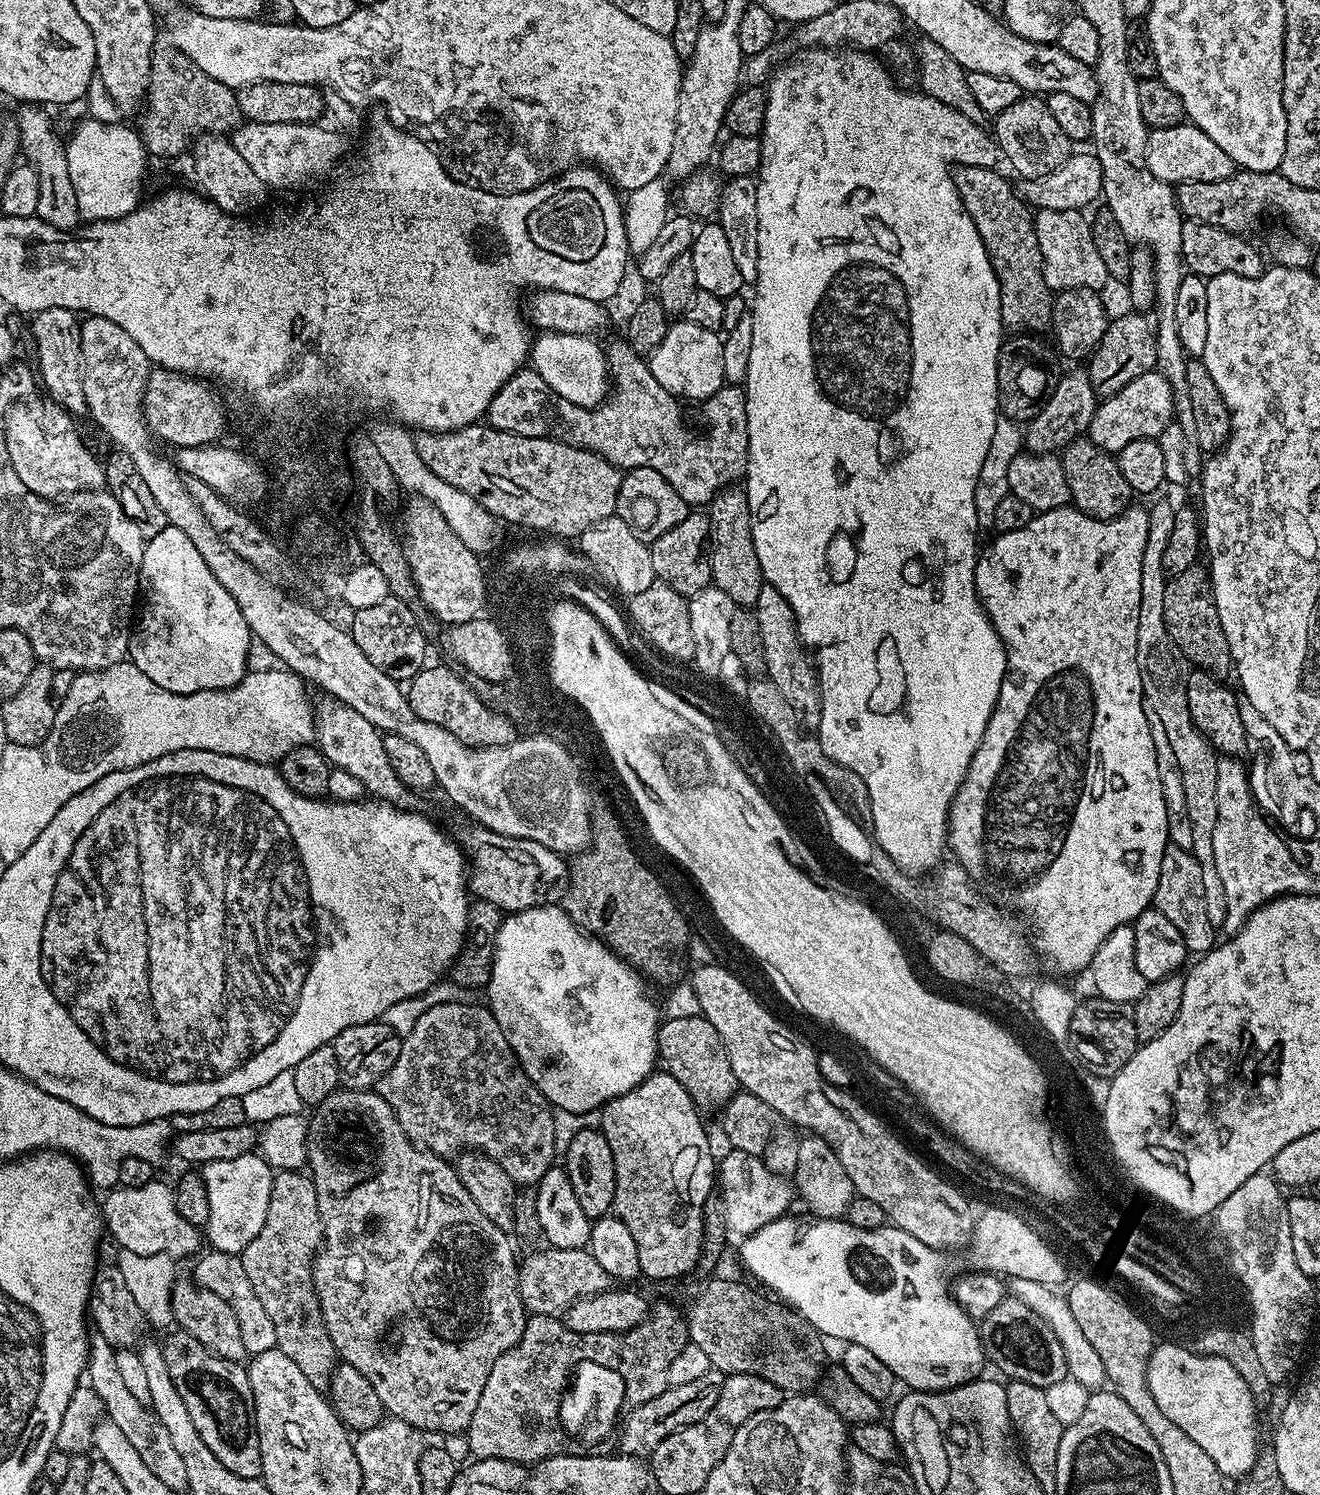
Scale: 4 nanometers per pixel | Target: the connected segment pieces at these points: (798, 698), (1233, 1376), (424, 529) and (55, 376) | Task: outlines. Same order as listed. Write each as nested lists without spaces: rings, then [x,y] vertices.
[[[766,586],[758,594],[758,602],[754,605],[754,611],[758,618],[758,630],[762,633],[762,650],[768,667],[767,679],[771,680],[774,686],[778,686],[778,690],[782,690],[786,702],[794,706],[794,710],[800,715],[805,725],[819,725],[820,682],[818,673],[809,653],[802,647],[800,634],[796,631],[794,617],[786,598],[782,598],[778,590]]]
[[[1157,1343],[1148,1359],[1146,1382],[1162,1414],[1182,1426],[1182,1431],[1210,1454],[1223,1476],[1243,1478],[1251,1472],[1258,1459],[1256,1447],[1260,1444],[1260,1432],[1256,1429],[1258,1400],[1246,1378],[1226,1358],[1199,1356],[1183,1343]]]
[[[409,495],[403,501],[404,521],[398,524],[402,533],[404,556],[412,571],[415,591],[420,592],[420,600],[444,623],[444,626],[461,624],[477,619],[490,599],[490,591],[485,580],[485,567],[480,566],[481,557],[450,530],[446,518],[438,511],[438,506],[426,502],[426,498]]]
[[[51,308],[35,313],[30,320],[30,336],[36,339],[36,360],[40,363],[40,380],[49,397],[73,417],[87,413],[84,389],[84,363],[80,345],[80,320],[77,313],[65,308]]]

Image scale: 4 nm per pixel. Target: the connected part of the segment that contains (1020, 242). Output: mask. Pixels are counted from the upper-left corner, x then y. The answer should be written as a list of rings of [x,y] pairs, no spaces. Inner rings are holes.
[[[961,163],[953,171],[952,187],[958,190],[962,198],[962,206],[970,214],[974,226],[978,226],[978,234],[984,243],[984,253],[990,258],[994,274],[1000,283],[1000,320],[1005,329],[1012,334],[1040,334],[1051,325],[1053,293],[1044,281],[1044,263],[1038,246],[1038,234],[1034,212],[1025,204],[1024,197],[1004,176],[999,176],[996,168],[982,166],[966,166]]]

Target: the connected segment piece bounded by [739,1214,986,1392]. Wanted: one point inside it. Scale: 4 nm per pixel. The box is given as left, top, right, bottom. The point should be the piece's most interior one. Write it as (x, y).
(881, 1288)

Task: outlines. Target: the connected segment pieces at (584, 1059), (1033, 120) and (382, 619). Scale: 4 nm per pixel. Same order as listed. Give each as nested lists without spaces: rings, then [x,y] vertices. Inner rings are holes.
[[[559,903],[539,904],[530,910],[505,915],[504,921],[500,924],[496,935],[490,982],[486,985],[486,993],[488,992],[486,1006],[494,1014],[502,1034],[506,1034],[506,1042],[510,1042],[510,1050],[514,1050],[526,1078],[530,1078],[530,1082],[548,1099],[553,1109],[586,1112],[601,1109],[614,1098],[636,1088],[647,1076],[651,1076],[657,1067],[656,1033],[660,1030],[662,1012],[657,1001],[656,1004],[652,1001],[647,987],[649,988],[649,985],[645,977],[641,976],[624,957],[613,952],[603,940],[593,938],[579,924],[575,924]]]
[[[1036,94],[1025,95],[1018,102],[1014,102],[1014,106],[1006,106],[1006,110],[994,117],[994,124],[994,139],[1003,159],[1005,156],[1012,163],[1013,170],[1024,180],[1033,180],[1050,174],[1050,170],[1058,170],[1058,166],[1066,162],[1074,148],[1073,141],[1068,140],[1066,134],[1062,134],[1058,121],[1050,115],[1047,99]]]
[[[389,594],[374,606],[351,613],[350,631],[354,642],[358,642],[358,647],[362,649],[362,654],[366,654],[366,658],[370,658],[370,662],[374,662],[382,674],[397,682],[407,682],[418,675],[420,669],[425,667],[424,655],[428,652],[424,632],[408,603],[407,599]]]

